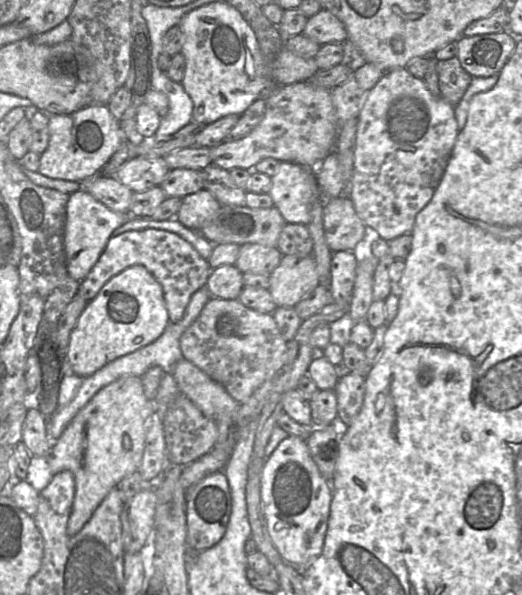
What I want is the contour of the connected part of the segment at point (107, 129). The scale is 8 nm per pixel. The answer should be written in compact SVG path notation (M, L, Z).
M89 105L72 114L49 115L48 129L49 143L46 150L40 155L38 173L58 180L81 183L83 180L98 175L125 140L120 121L112 116L106 105Z

